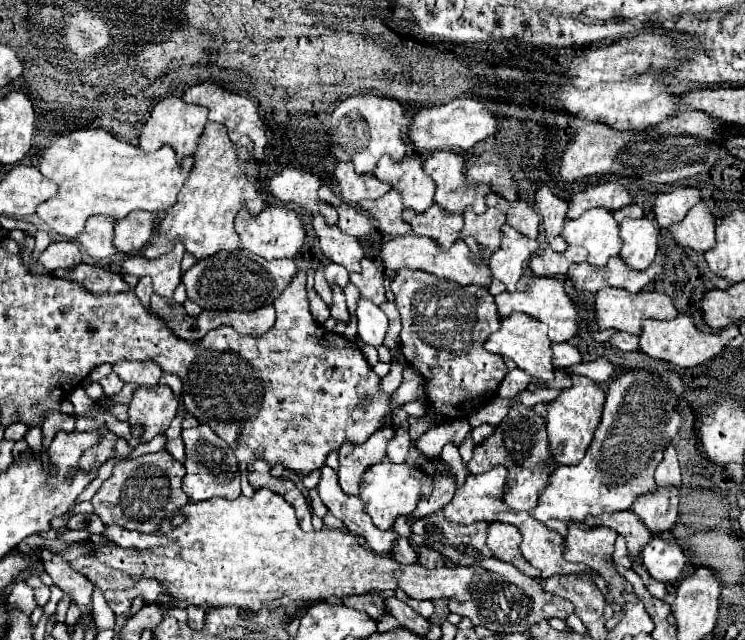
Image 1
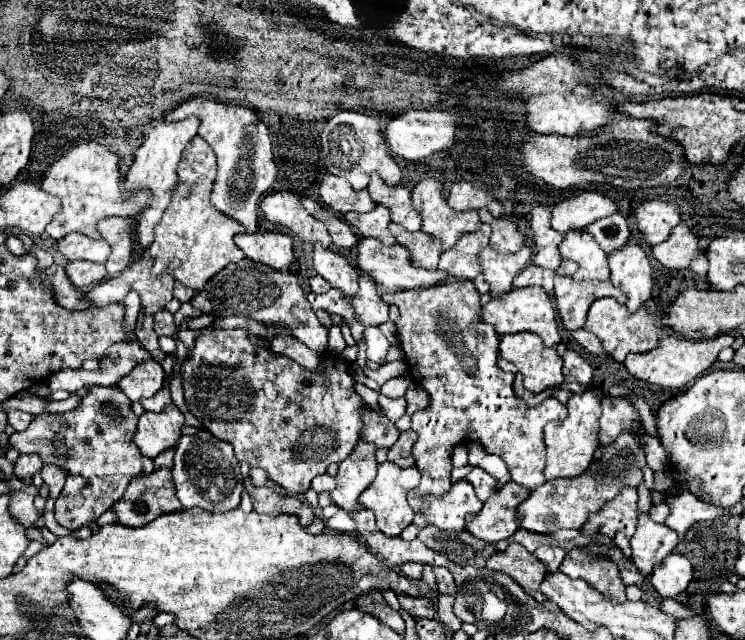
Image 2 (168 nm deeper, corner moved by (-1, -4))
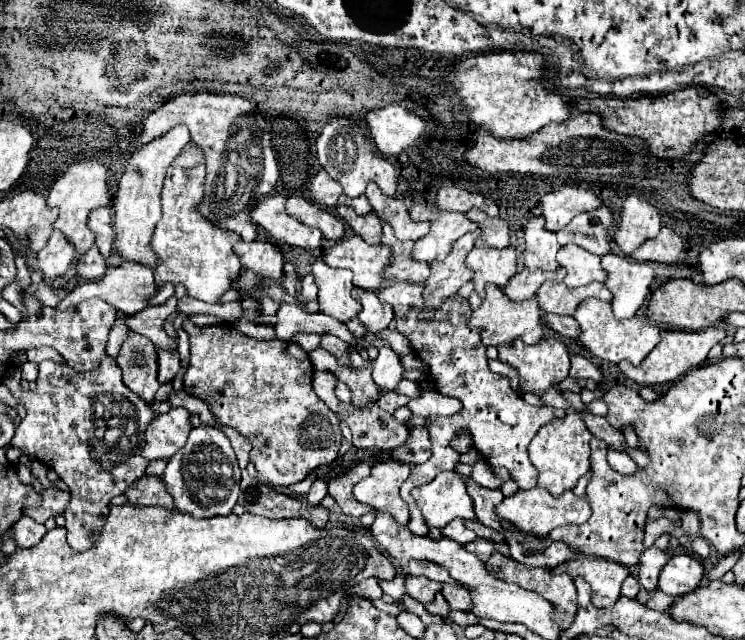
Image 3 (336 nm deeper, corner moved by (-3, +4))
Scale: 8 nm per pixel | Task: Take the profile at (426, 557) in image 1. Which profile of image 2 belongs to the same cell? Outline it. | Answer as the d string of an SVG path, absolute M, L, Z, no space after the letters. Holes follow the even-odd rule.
M433 568L435 576L437 576L437 588L441 594L451 594L455 596L455 582L453 582L453 576L447 568Z

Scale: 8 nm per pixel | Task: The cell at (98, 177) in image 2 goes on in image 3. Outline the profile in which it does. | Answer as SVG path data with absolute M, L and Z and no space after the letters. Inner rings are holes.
M83 160L79 164L71 164L67 168L67 172L53 184L51 192L49 192L49 200L47 204L51 208L59 210L59 218L53 224L77 250L77 258L73 262L73 266L59 278L53 280L55 288L63 288L71 278L77 276L77 268L75 264L83 258L83 254L93 246L95 236L91 234L91 230L87 228L87 216L91 210L99 208L99 206L107 206L109 204L109 188L107 188L107 168L99 162L99 160Z

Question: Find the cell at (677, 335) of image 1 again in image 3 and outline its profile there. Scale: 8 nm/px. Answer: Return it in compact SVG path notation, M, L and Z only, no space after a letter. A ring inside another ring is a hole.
M711 326L711 328L705 328L705 330L699 330L699 332L687 332L687 330L663 330L661 332L661 340L657 344L655 350L651 350L651 354L639 364L639 366L633 366L631 362L623 360L619 362L619 368L621 372L631 378L635 384L639 386L655 386L655 384L667 384L667 382L673 382L677 378L681 378L685 372L689 372L691 368L697 368L705 362L707 358L707 352L725 338L725 330L723 328L717 328L717 326Z

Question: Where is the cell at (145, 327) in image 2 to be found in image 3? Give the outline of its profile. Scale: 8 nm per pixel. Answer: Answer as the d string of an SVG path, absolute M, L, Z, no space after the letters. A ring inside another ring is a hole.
M159 348L159 382L161 384L173 382L173 378L179 372L179 368L181 368L179 354L177 352L167 352L167 350Z

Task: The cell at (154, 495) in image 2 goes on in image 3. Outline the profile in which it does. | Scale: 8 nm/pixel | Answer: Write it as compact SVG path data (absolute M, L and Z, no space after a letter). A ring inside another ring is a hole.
M143 476L125 490L125 496L133 506L163 506L173 510L173 498L167 494L163 480L155 476Z

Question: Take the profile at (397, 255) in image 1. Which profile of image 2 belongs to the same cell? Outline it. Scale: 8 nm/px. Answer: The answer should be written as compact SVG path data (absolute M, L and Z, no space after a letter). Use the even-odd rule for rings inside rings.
M363 238L357 244L357 260L355 266L369 274L379 286L385 286L389 290L409 290L409 288L431 288L437 286L439 282L445 282L445 276L441 276L441 272L437 270L427 270L427 268L417 268L411 260L409 260L409 250L401 244L395 246L383 246L379 240L373 238Z

